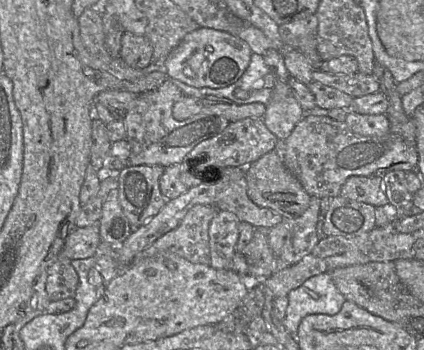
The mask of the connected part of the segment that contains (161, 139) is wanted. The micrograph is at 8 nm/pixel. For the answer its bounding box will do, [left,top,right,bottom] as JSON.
[123,79,230,167]

